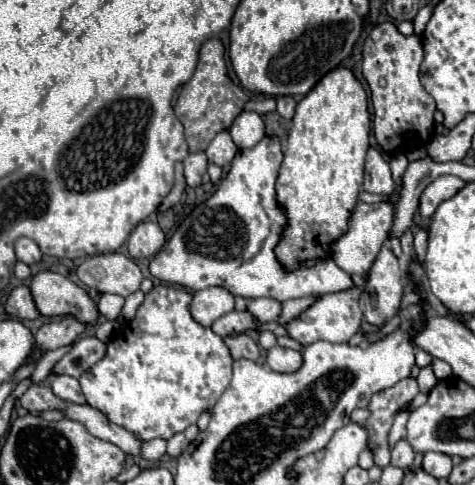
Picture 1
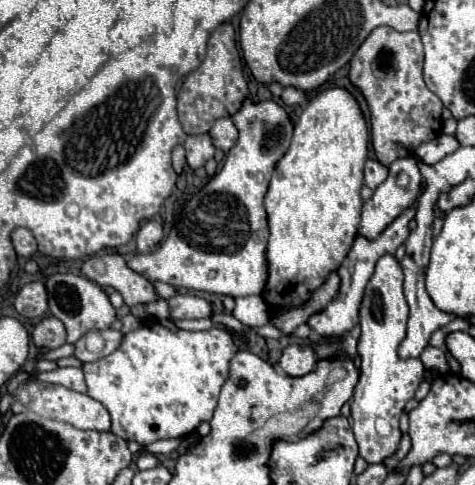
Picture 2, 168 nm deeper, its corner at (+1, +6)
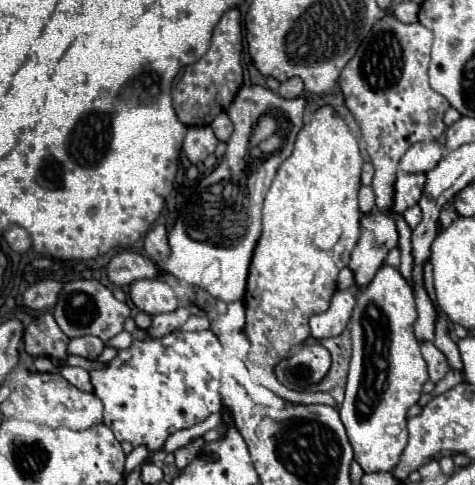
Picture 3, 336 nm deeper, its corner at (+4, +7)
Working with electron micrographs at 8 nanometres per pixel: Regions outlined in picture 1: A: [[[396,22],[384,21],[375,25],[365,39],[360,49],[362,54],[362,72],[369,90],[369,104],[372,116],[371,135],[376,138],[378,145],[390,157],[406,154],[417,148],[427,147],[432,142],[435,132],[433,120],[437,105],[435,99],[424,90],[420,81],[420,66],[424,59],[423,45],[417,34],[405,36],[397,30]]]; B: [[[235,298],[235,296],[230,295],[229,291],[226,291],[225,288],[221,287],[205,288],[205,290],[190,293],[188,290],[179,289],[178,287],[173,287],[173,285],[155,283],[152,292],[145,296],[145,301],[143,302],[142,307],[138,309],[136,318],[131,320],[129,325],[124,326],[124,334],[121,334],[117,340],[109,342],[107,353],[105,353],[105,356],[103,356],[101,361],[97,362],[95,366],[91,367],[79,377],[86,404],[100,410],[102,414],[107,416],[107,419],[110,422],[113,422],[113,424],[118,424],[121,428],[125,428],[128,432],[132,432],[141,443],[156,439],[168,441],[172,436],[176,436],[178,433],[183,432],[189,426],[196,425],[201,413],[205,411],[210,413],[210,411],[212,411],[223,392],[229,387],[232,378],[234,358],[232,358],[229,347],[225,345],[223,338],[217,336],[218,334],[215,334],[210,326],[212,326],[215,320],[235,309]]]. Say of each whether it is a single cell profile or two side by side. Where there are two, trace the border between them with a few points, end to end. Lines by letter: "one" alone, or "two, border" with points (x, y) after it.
A: one
B: two, border (192, 293), (191, 299), (187, 304), (189, 314), (198, 323), (209, 327)

